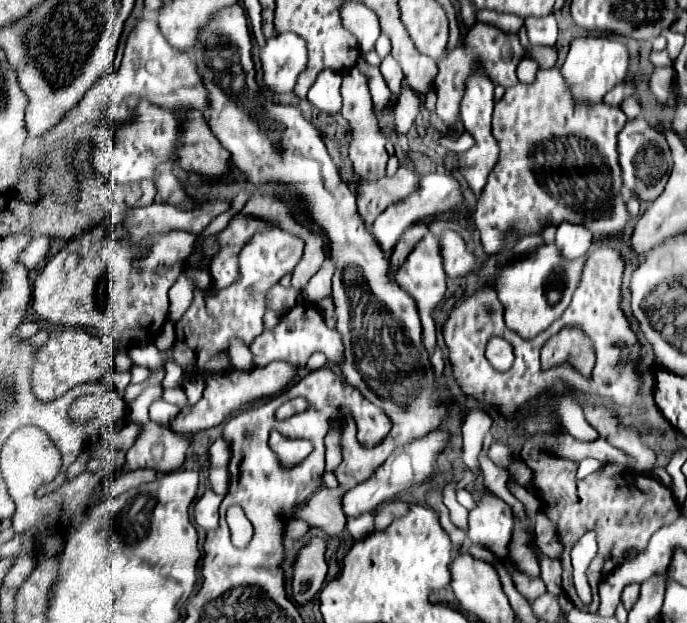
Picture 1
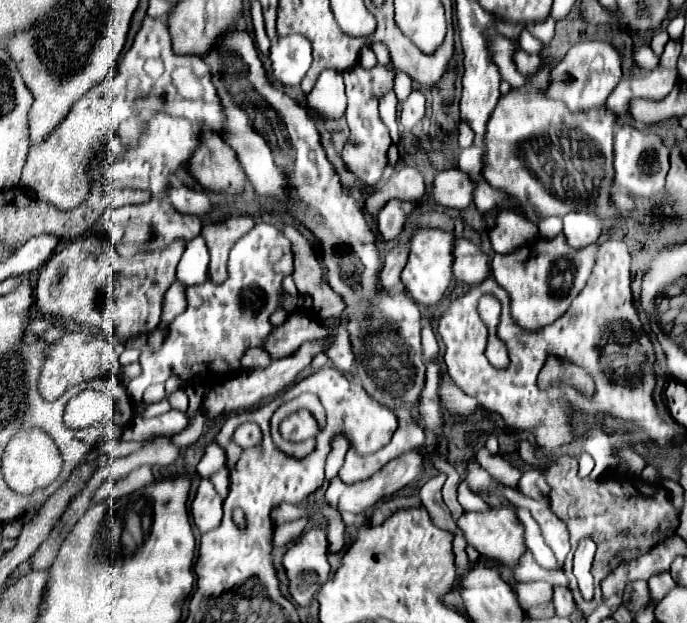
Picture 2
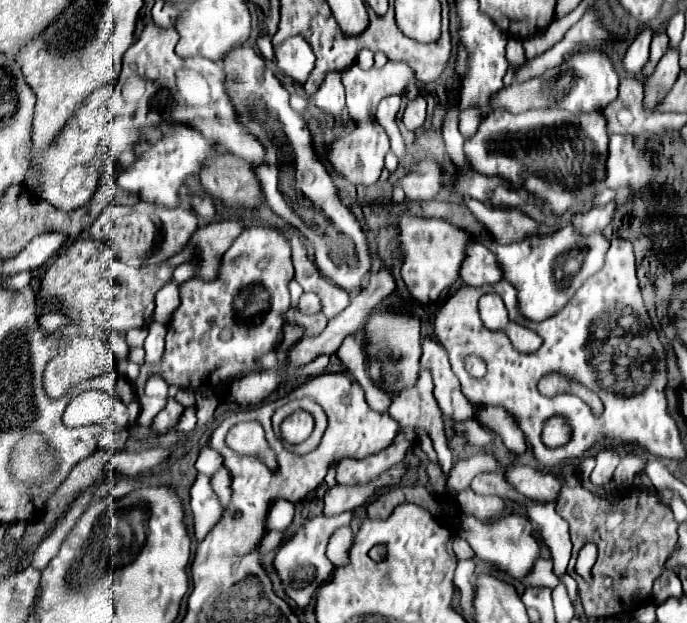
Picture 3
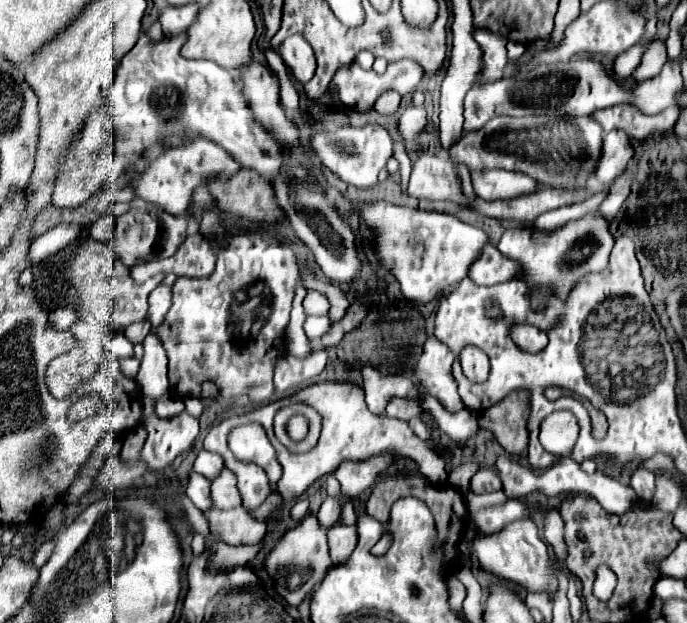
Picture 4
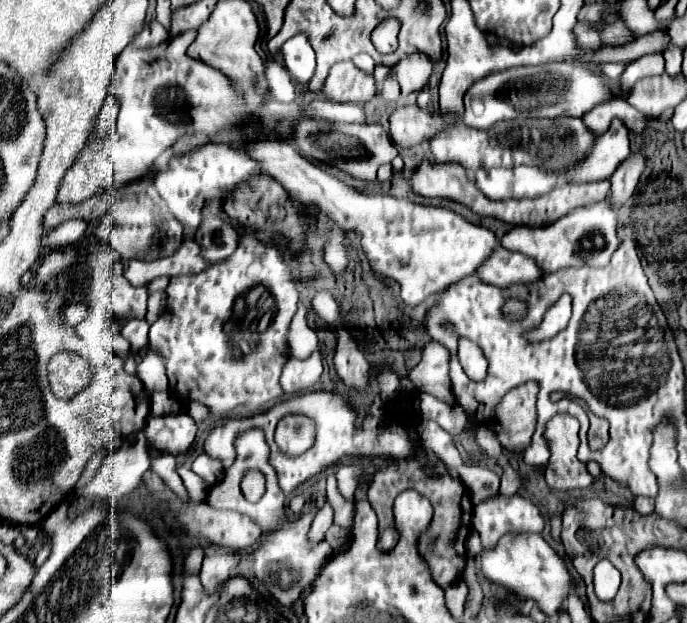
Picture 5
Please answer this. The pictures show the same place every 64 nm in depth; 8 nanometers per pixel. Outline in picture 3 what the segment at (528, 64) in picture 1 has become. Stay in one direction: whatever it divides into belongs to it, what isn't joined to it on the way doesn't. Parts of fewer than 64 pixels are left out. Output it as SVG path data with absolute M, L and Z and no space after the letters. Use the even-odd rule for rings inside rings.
M510 38L508 40L506 58L508 58L508 62L512 62L516 66L522 66L526 62L526 58L524 58L524 46L522 46L522 40L520 38Z

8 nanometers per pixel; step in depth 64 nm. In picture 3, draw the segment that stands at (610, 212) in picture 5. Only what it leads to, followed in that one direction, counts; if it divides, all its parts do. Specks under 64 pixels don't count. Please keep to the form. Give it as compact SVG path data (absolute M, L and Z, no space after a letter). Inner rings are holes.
M566 226L548 236L532 234L512 244L494 242L490 248L498 256L498 262L504 270L504 280L508 280L518 290L522 316L532 322L542 322L566 306L584 280L604 266L610 240L600 230L592 232L590 236L582 236L572 226Z

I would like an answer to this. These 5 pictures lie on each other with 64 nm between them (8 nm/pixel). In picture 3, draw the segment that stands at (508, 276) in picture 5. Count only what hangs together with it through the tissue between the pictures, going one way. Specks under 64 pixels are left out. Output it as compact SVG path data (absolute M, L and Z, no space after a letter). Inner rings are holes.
M472 244L466 250L466 260L462 264L460 278L468 286L484 286L484 284L496 284L504 276L496 260L496 254L492 254L484 244Z

